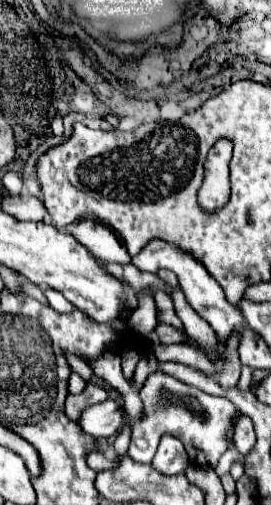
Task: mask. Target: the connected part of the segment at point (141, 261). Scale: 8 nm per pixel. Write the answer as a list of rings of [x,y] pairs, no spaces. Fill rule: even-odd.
[[[154,238],[154,240],[150,240],[150,242],[138,252],[138,256],[136,256],[132,262],[134,262],[140,270],[150,270],[150,272],[154,272],[154,270],[160,270],[160,268],[168,268],[168,270],[176,272],[178,282],[180,282],[180,286],[184,288],[186,300],[190,302],[190,306],[192,306],[204,320],[210,322],[210,326],[216,330],[216,334],[218,334],[218,338],[220,338],[222,344],[226,342],[226,338],[228,338],[234,330],[238,330],[238,332],[242,334],[242,330],[246,328],[246,322],[244,322],[244,318],[242,318],[240,308],[238,308],[238,306],[232,306],[232,304],[224,298],[224,292],[220,290],[220,284],[216,284],[216,280],[212,280],[212,276],[208,274],[208,270],[206,270],[200,262],[196,262],[196,258],[194,258],[190,252],[180,250],[178,246],[172,246],[170,242],[164,242],[164,240],[156,240],[156,238]]]

